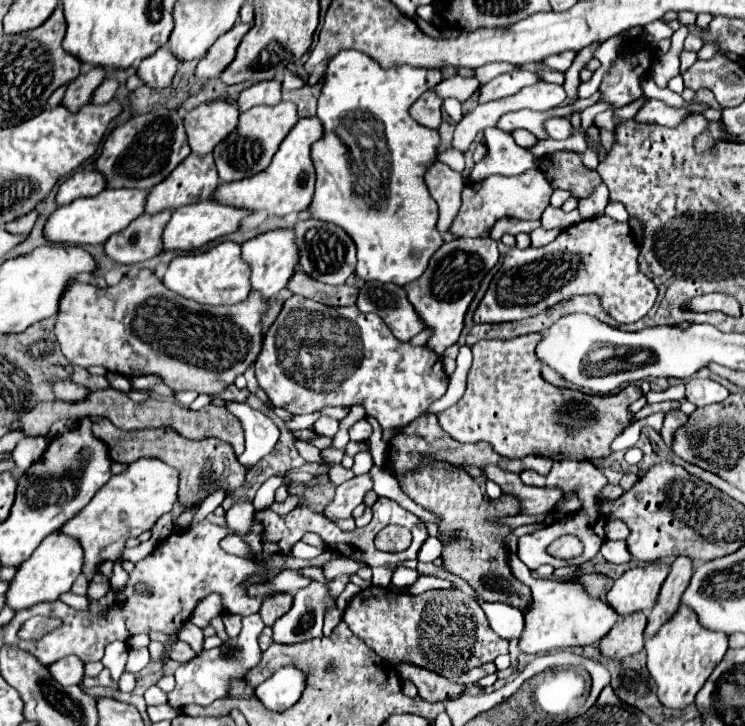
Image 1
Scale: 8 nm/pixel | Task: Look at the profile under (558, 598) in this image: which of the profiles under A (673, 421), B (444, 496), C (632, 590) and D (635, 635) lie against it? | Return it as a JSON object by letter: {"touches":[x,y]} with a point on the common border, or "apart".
{"A":"apart","B":{"touches":[521,582]},"C":{"touches":[612,608]},"D":{"touches":[607,631]}}

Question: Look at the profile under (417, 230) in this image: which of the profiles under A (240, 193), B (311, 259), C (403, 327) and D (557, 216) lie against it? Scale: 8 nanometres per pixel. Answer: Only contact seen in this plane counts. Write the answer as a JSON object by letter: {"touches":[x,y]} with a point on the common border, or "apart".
{"A":{"touches":[312,160]},"B":{"touches":[346,233]},"C":{"touches":[384,282]},"D":"apart"}

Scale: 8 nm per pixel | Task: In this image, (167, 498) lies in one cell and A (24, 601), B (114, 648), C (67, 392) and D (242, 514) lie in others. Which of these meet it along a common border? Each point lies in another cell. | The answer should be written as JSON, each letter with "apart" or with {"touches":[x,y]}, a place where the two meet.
{"A":{"touches":[79,544]},"B":"apart","C":"apart","D":"apart"}

